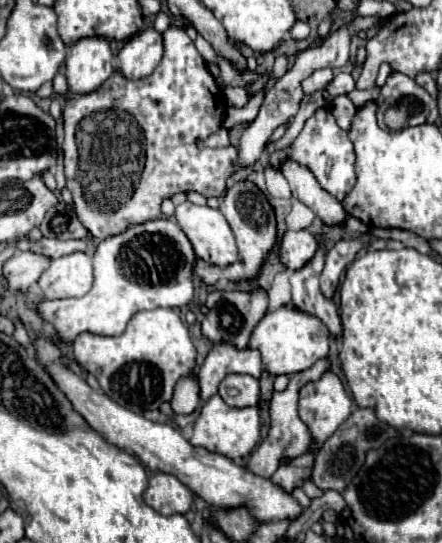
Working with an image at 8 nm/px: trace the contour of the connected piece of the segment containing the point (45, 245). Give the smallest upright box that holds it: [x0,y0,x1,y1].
[19,238,85,260]

